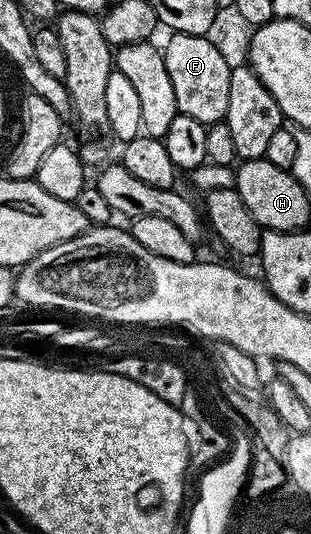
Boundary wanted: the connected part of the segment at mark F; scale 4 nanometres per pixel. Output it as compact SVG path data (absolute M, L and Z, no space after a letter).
M172 33L167 46L162 47L165 68L169 68L169 81L177 95L179 113L191 116L204 124L226 119L229 108L229 76L231 68L225 64L218 48L202 34Z

